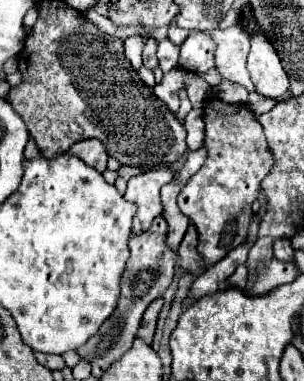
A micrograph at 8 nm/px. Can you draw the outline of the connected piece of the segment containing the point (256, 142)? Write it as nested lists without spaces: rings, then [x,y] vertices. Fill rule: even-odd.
[[[210,98],[204,106],[204,124],[204,148],[208,150],[208,158],[178,194],[178,206],[196,224],[200,236],[198,250],[204,256],[206,266],[210,266],[246,240],[254,218],[252,202],[258,198],[260,182],[268,176],[274,156],[262,126],[244,104],[226,106],[218,98]]]

